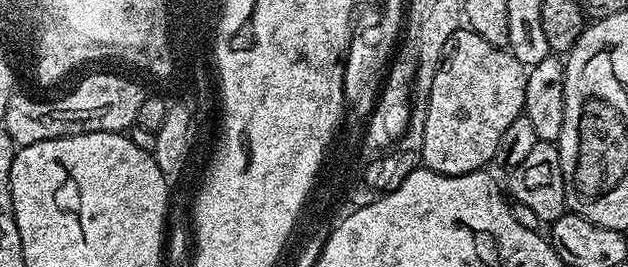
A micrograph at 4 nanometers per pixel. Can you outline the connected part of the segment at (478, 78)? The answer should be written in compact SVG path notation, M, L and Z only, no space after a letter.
M470 29L456 31L447 41L439 73L431 85L420 162L443 175L488 168L497 158L503 133L524 112L526 74L526 67L506 48L491 45Z

